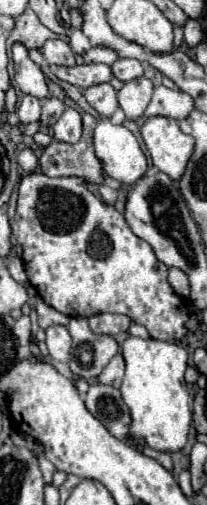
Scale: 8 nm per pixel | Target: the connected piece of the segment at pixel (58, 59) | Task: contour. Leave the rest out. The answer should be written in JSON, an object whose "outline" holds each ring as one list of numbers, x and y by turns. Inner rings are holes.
{"outline":[[49,39,41,51,49,65,67,65,67,67,75,65,75,55,65,39]]}

